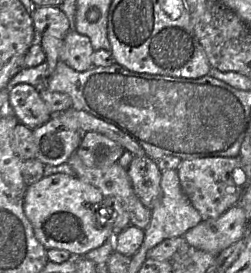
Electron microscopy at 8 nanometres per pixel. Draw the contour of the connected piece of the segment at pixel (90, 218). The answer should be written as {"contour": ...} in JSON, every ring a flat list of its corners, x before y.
{"contour":[[55,173,44,176,39,181,27,187,24,196,24,212,31,222,36,238,46,248,58,248,69,251,72,256,85,256,89,251,101,246,116,234,112,228,113,217,109,224,100,226,97,222,95,210,103,201,102,192,76,175]]}

